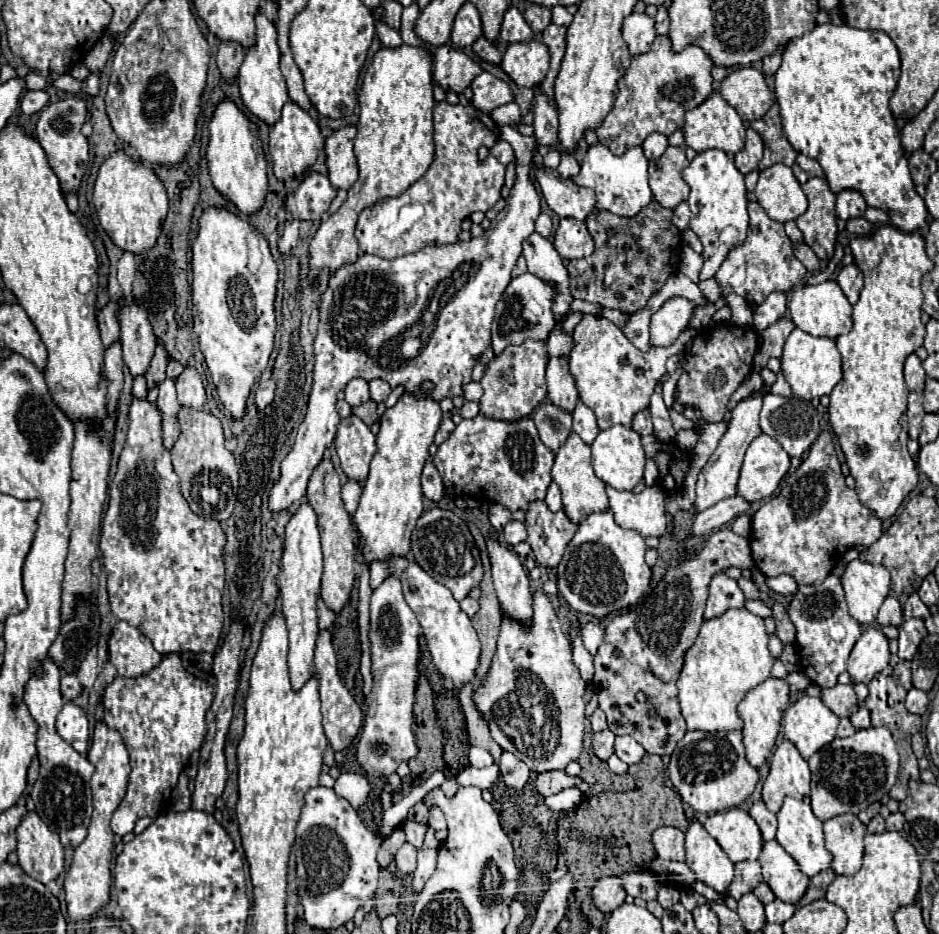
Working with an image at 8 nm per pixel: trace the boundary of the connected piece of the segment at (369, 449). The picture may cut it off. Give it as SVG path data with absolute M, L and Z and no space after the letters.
M356 415L342 419L336 431L336 453L346 477L362 481L368 477L368 465L376 453L376 435Z

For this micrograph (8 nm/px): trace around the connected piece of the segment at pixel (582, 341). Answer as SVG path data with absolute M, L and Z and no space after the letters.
M582 315L580 323L572 331L574 347L570 351L568 369L576 381L580 401L594 411L598 427L600 429L610 429L612 425L630 427L634 415L650 405L654 385L666 373L666 359L674 353L684 353L692 345L696 333L698 333L696 329L688 327L670 347L652 347L650 351L642 353L606 317Z

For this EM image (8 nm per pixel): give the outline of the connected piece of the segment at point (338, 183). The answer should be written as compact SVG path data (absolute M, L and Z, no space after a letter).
M342 127L326 139L328 179L336 189L350 189L358 179L358 163L354 157L356 127Z

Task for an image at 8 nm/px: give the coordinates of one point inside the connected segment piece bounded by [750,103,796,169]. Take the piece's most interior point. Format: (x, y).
(777, 149)

